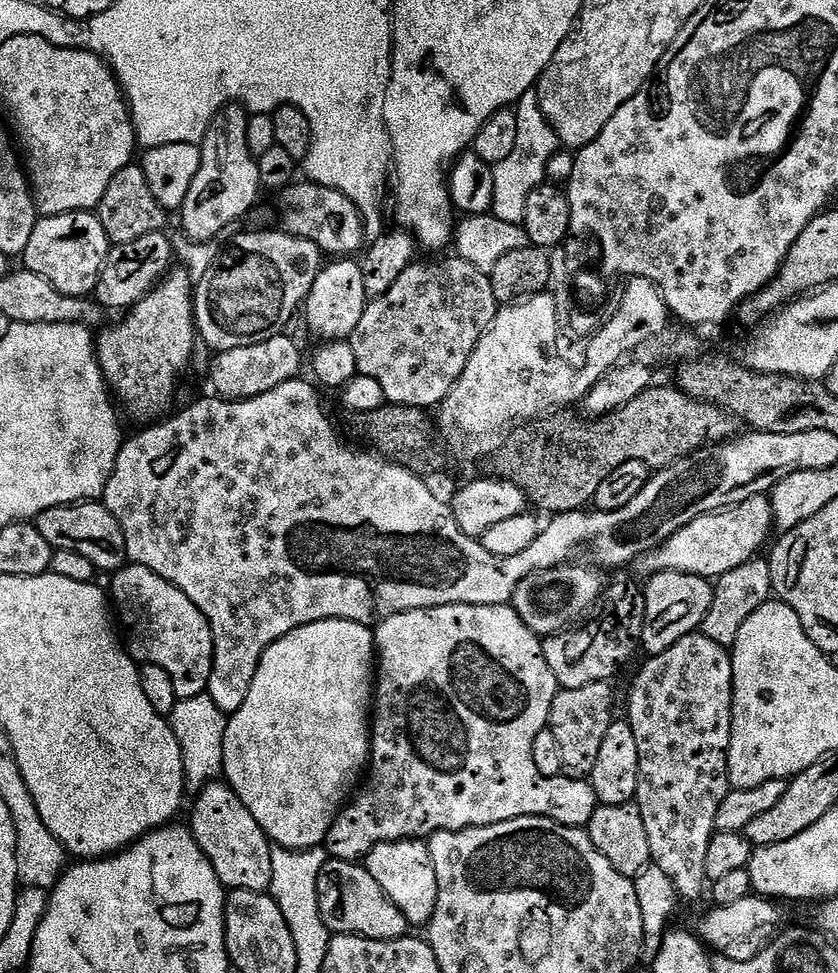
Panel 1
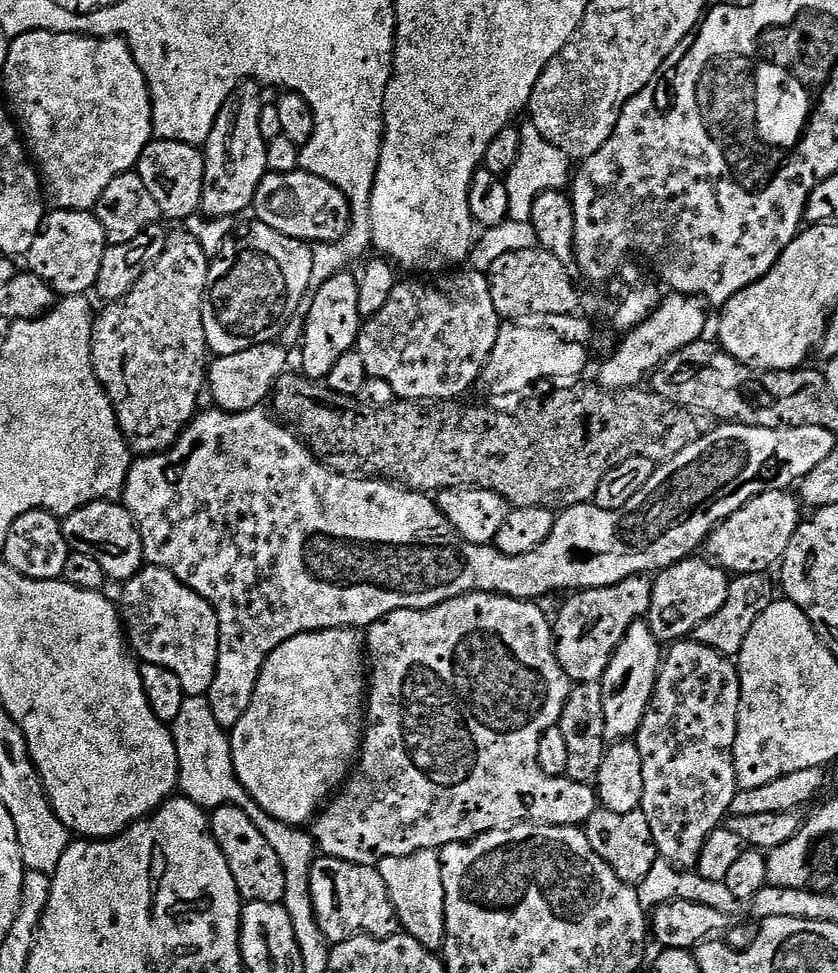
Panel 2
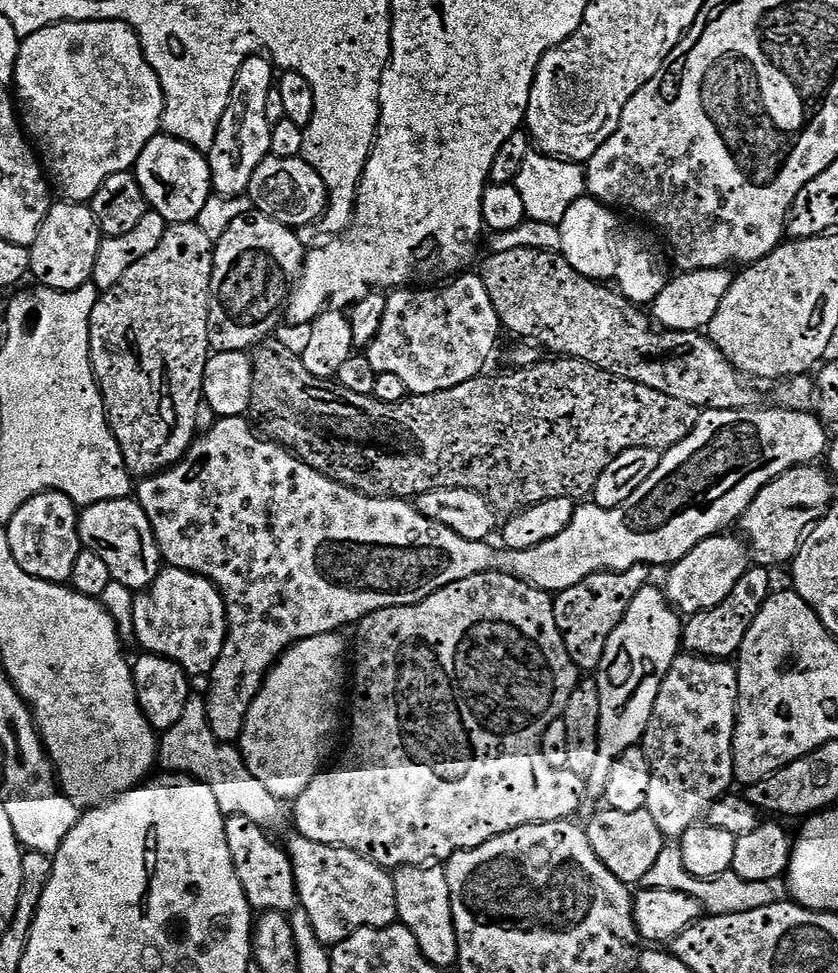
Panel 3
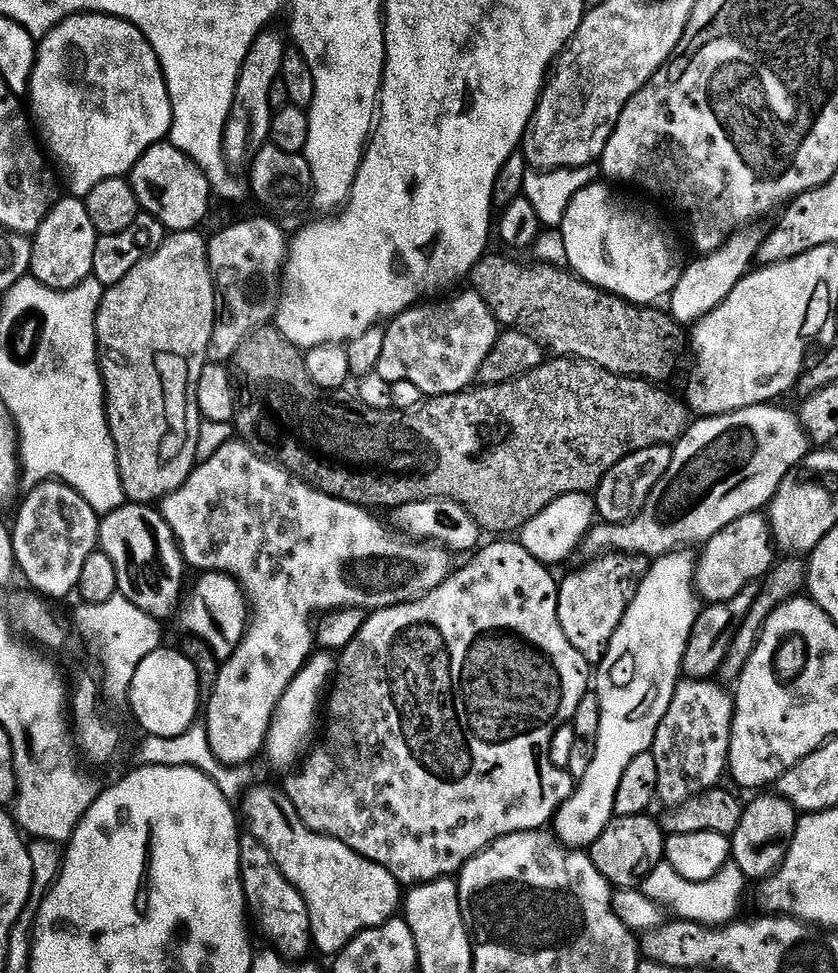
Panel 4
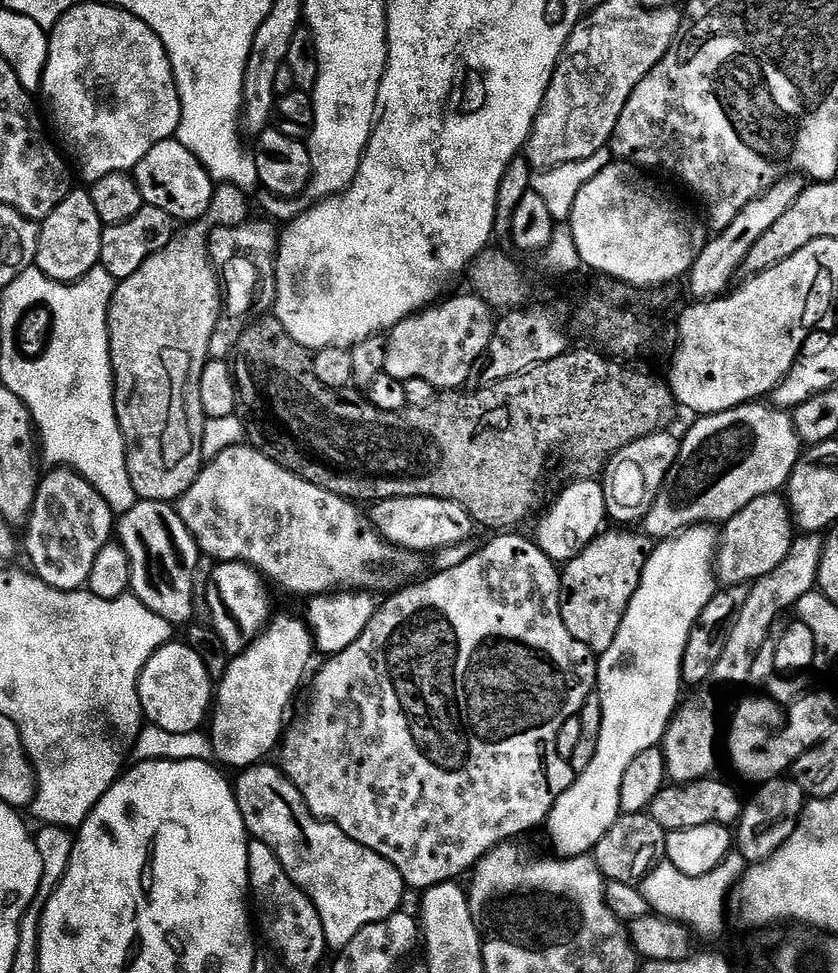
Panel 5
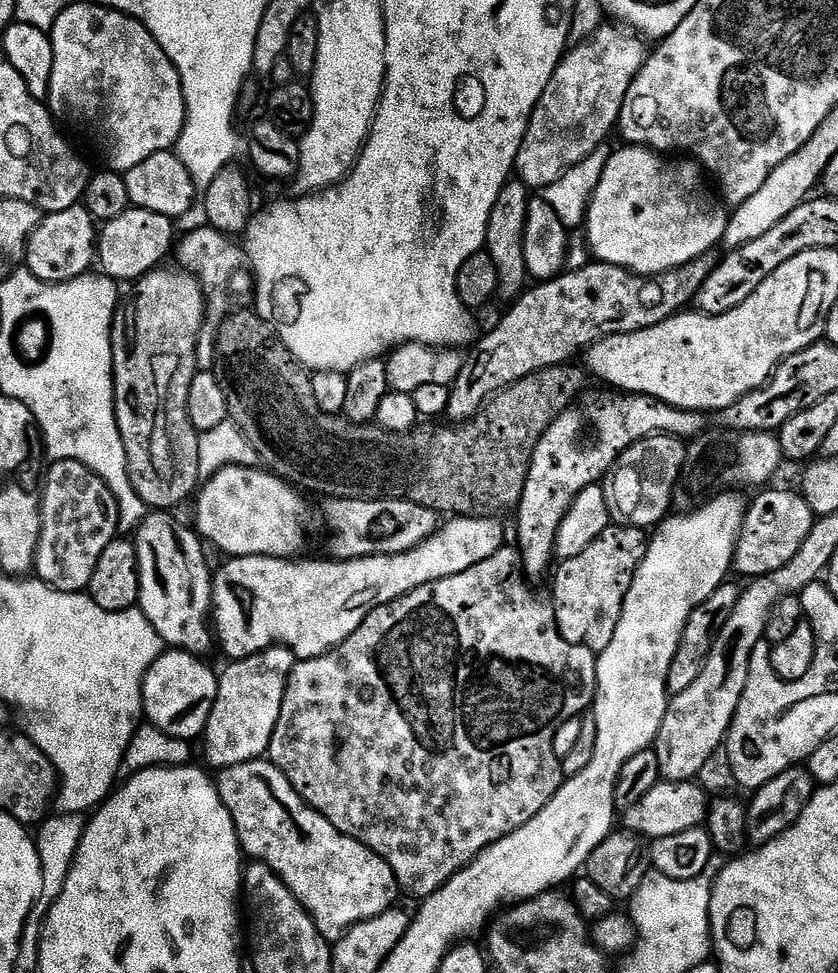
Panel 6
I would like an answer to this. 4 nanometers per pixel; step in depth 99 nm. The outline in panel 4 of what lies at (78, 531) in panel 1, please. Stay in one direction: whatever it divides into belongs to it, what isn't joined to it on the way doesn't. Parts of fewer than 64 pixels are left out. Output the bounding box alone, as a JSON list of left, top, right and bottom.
[98,502,186,618]

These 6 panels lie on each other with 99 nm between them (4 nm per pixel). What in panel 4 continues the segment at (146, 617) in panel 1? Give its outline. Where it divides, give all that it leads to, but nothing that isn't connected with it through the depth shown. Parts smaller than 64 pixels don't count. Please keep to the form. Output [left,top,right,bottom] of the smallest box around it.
[179,572,250,662]

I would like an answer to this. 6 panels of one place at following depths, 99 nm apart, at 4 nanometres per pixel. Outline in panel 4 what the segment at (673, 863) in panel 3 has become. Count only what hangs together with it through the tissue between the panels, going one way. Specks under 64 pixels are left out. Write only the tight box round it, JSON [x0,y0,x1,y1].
[639,862,750,926]

